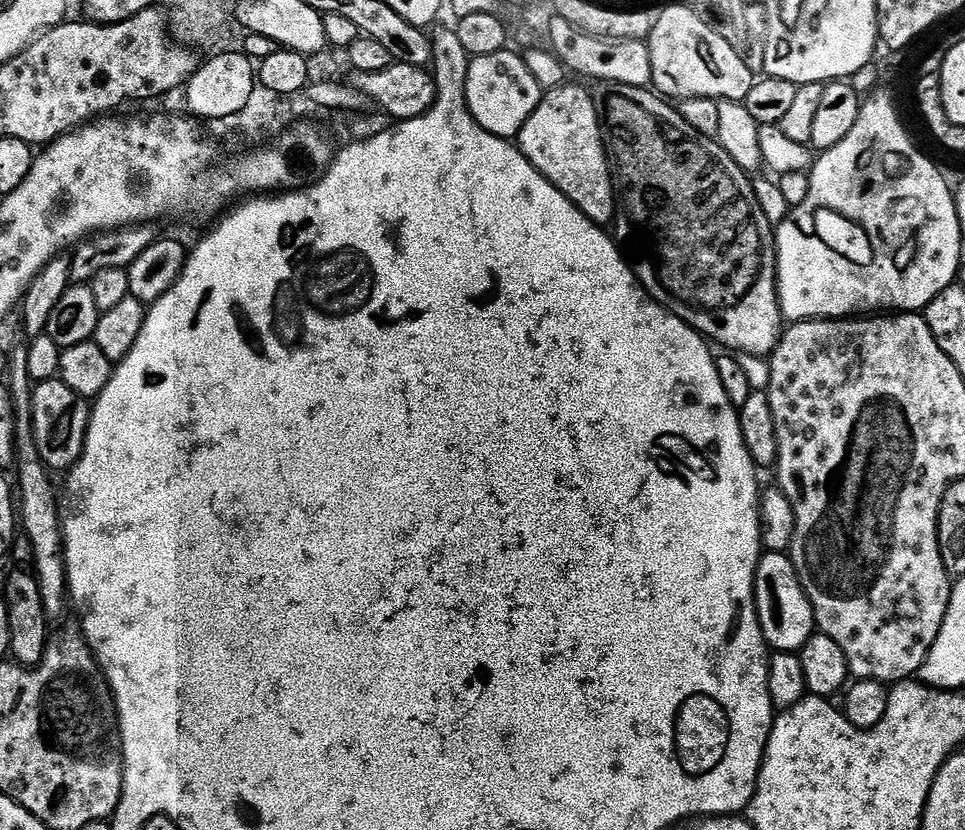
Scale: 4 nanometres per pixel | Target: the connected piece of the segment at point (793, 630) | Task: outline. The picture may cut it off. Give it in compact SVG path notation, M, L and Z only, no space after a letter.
M765 551L756 565L756 612L769 649L776 652L799 653L814 635L812 604L804 592L804 586L796 575L791 555Z

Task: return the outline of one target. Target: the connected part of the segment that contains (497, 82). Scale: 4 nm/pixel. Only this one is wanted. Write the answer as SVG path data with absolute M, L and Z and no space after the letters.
M505 50L482 54L468 61L468 77L464 83L464 100L472 116L483 131L502 140L519 137L522 126L540 105L542 87L538 78L530 74L523 55Z

